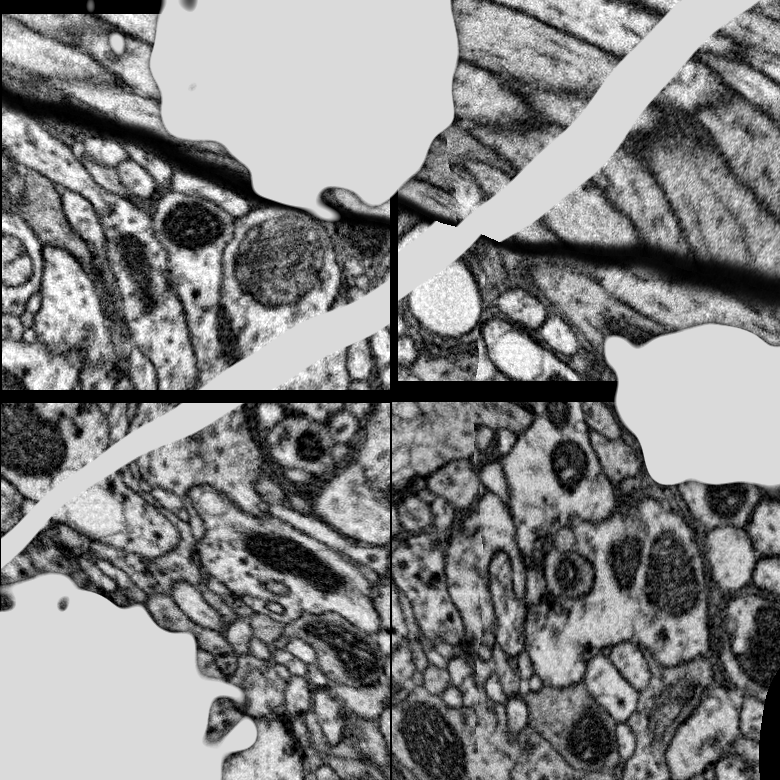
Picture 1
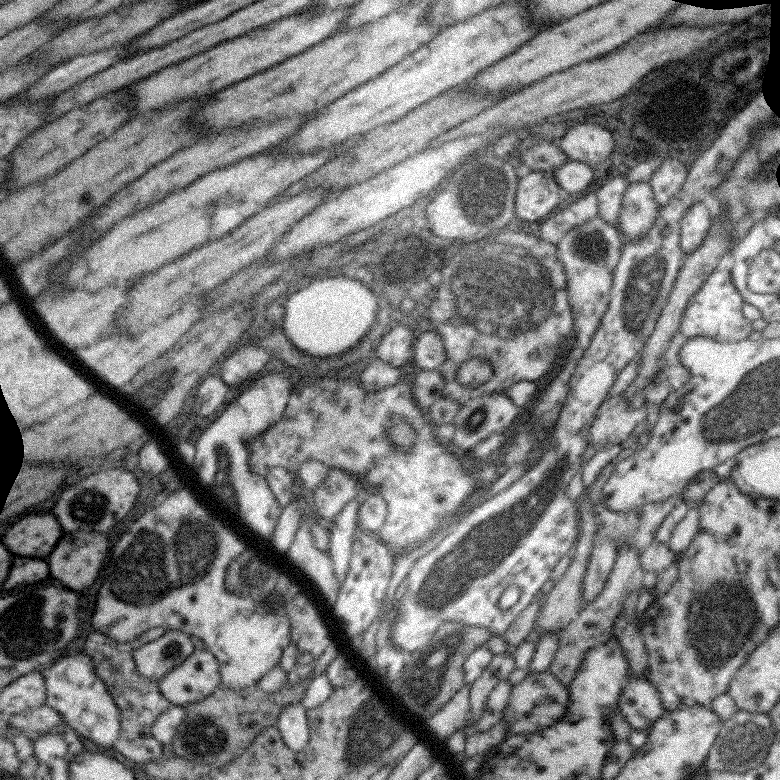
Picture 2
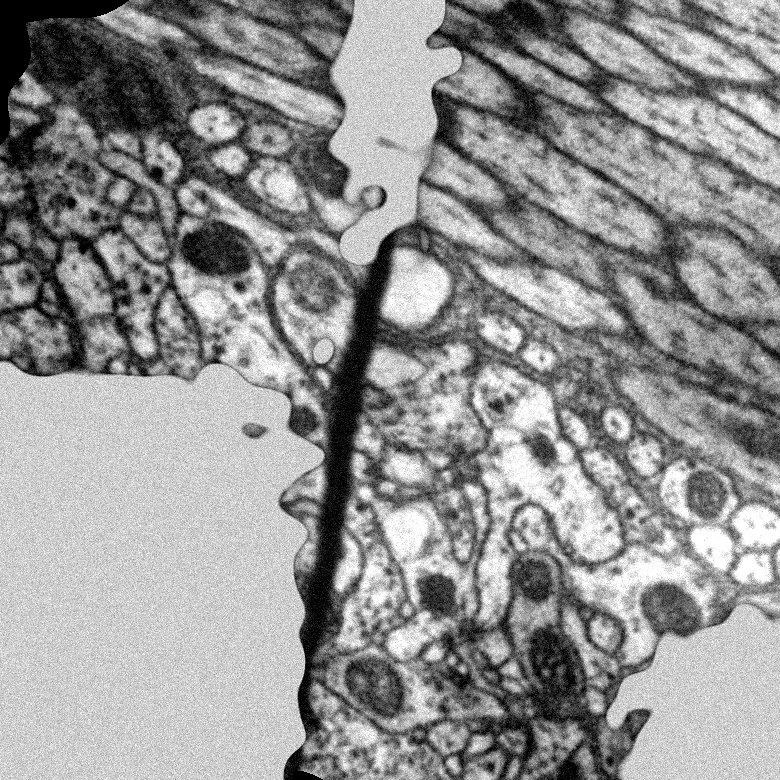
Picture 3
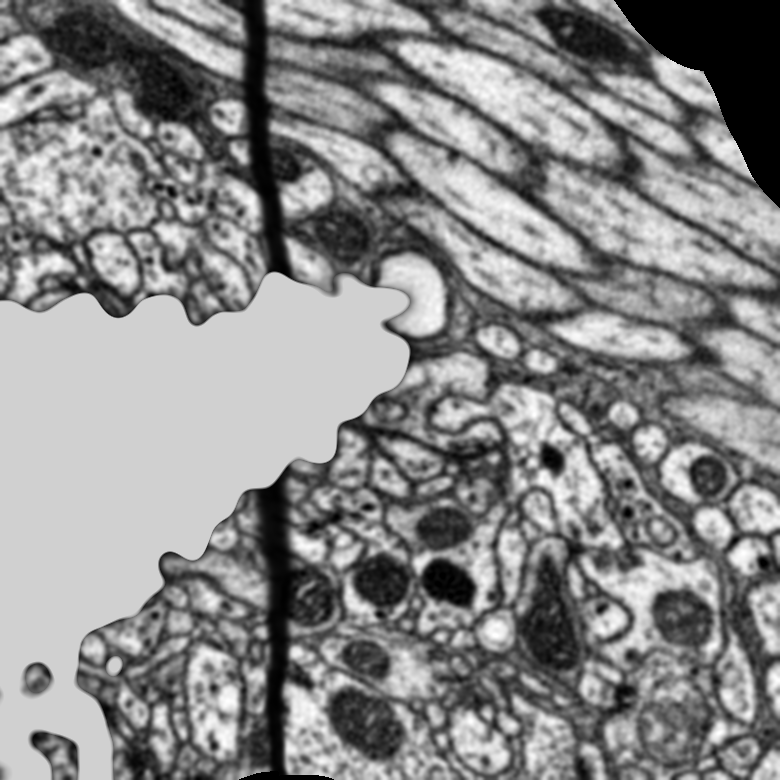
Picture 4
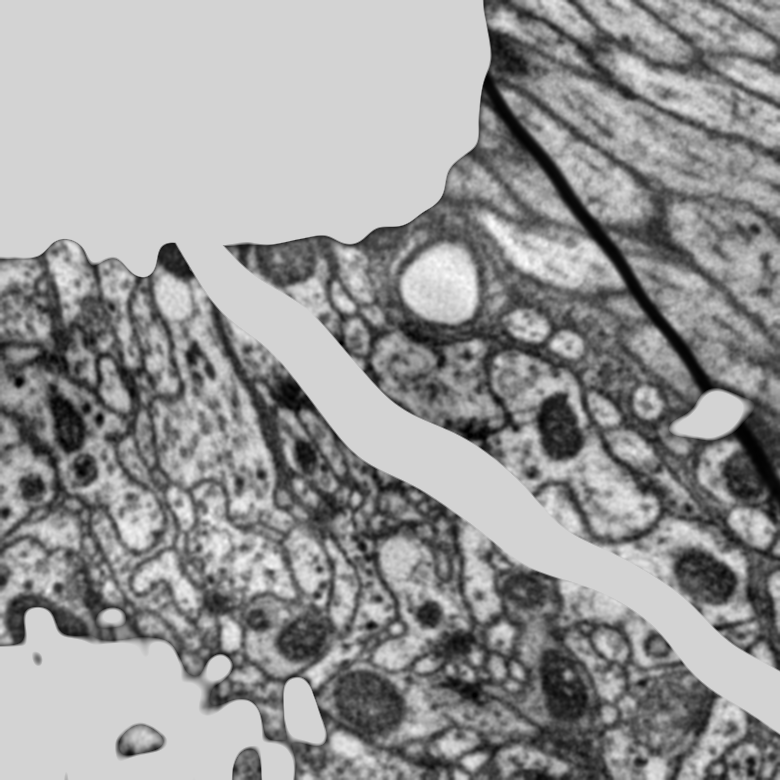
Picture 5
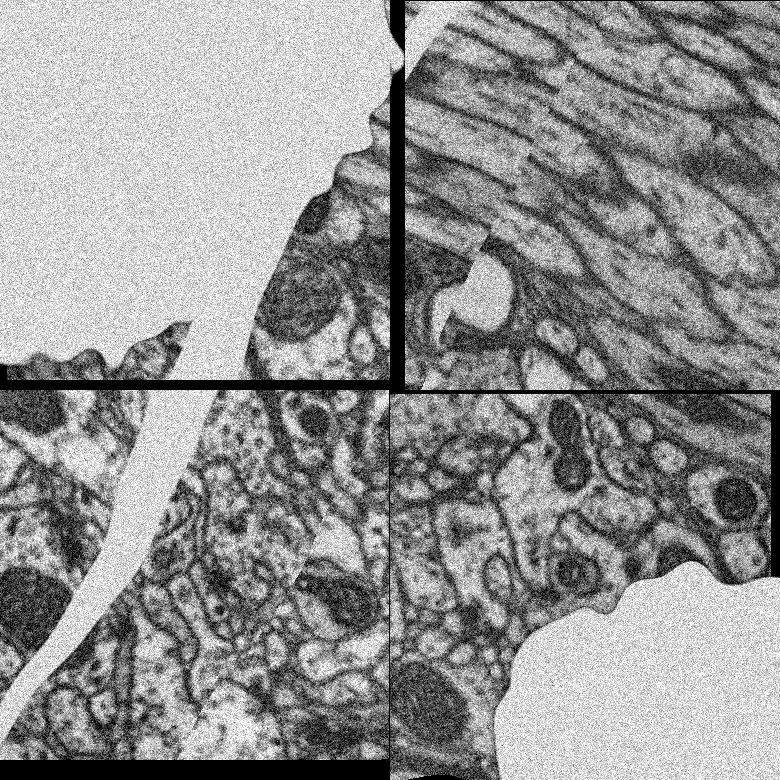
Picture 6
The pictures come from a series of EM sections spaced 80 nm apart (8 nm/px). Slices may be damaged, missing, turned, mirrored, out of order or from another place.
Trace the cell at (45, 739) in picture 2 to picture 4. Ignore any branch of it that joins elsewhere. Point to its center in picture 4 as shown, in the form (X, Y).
(739, 757)

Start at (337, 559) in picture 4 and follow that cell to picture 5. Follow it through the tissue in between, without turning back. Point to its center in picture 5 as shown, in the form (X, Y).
(342, 604)

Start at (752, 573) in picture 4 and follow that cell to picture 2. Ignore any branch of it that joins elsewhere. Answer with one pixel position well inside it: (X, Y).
(24, 572)

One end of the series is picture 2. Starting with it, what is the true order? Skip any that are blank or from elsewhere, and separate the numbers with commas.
2, 1, 6, 5, 3, 4

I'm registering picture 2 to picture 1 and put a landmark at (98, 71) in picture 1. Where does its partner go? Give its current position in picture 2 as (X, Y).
(634, 35)

